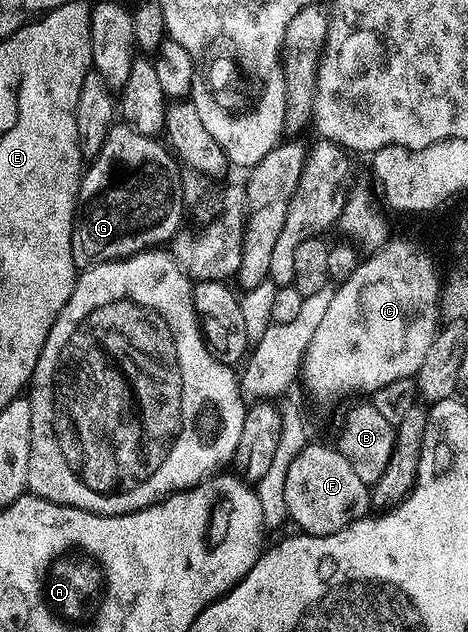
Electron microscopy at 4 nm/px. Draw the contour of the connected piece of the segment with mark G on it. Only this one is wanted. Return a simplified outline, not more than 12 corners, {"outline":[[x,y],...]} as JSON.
{"outline":[[114,124],[80,174],[78,270],[156,250],[181,225],[174,158]]}

